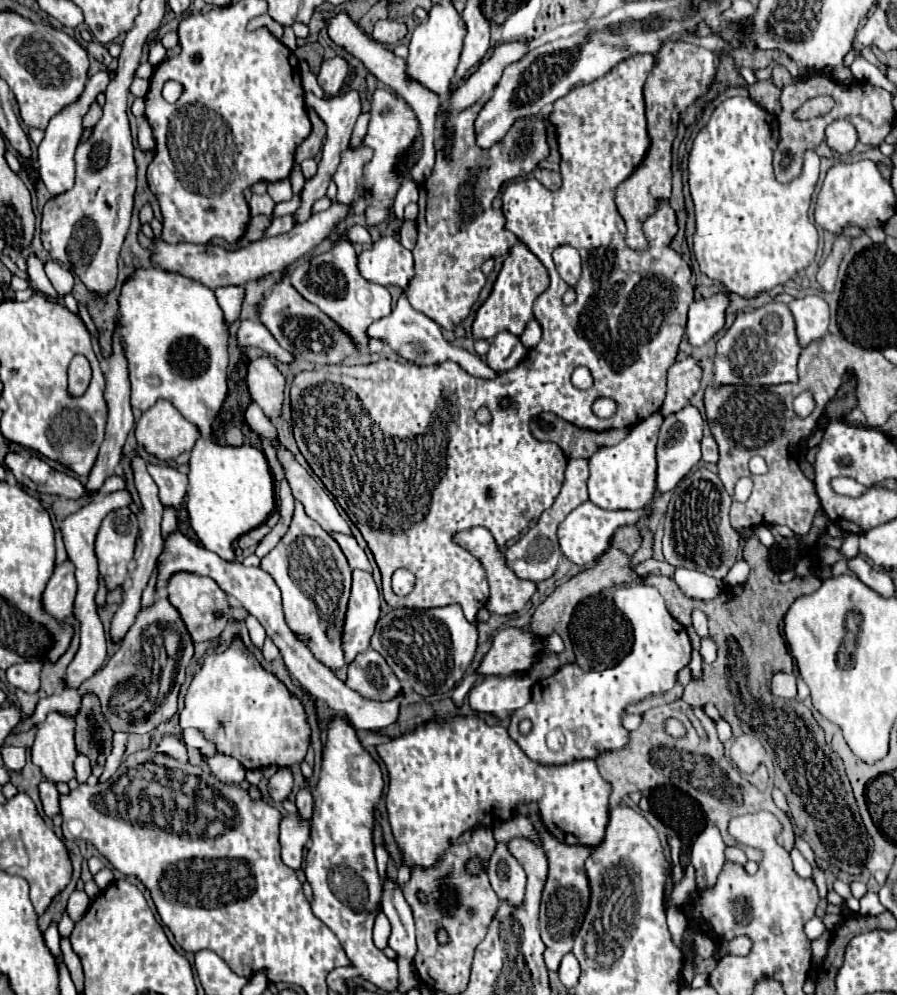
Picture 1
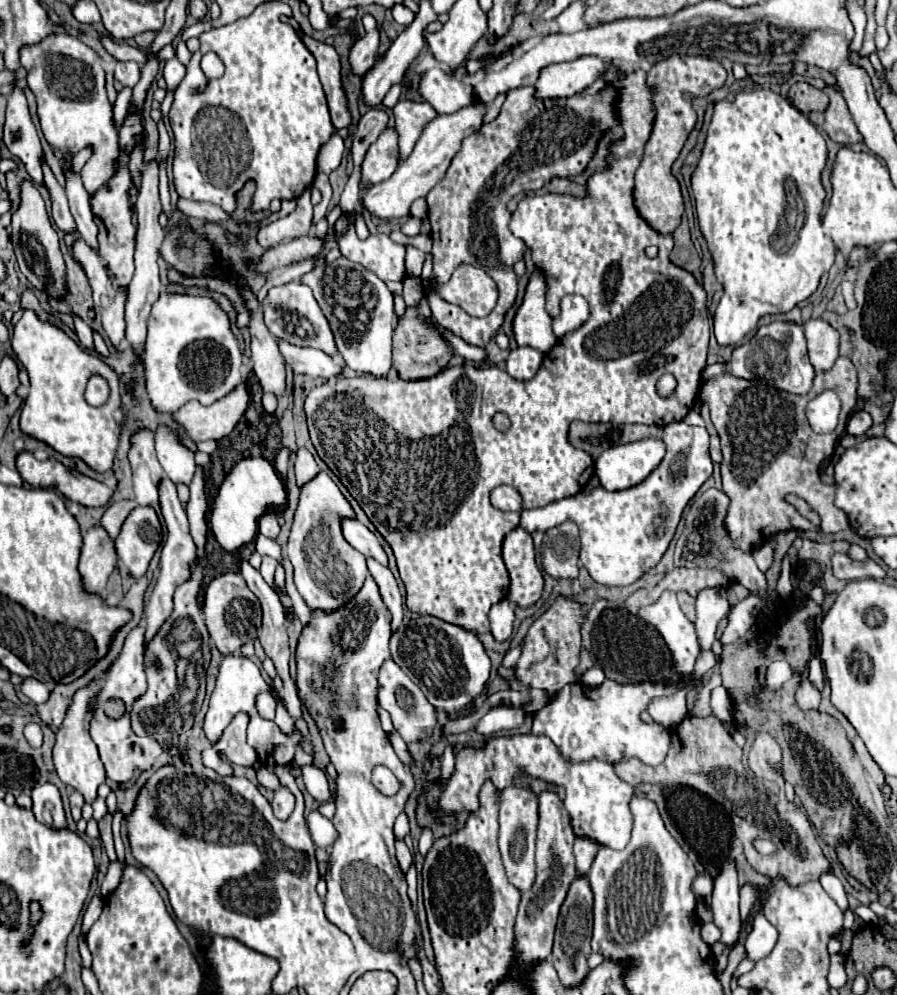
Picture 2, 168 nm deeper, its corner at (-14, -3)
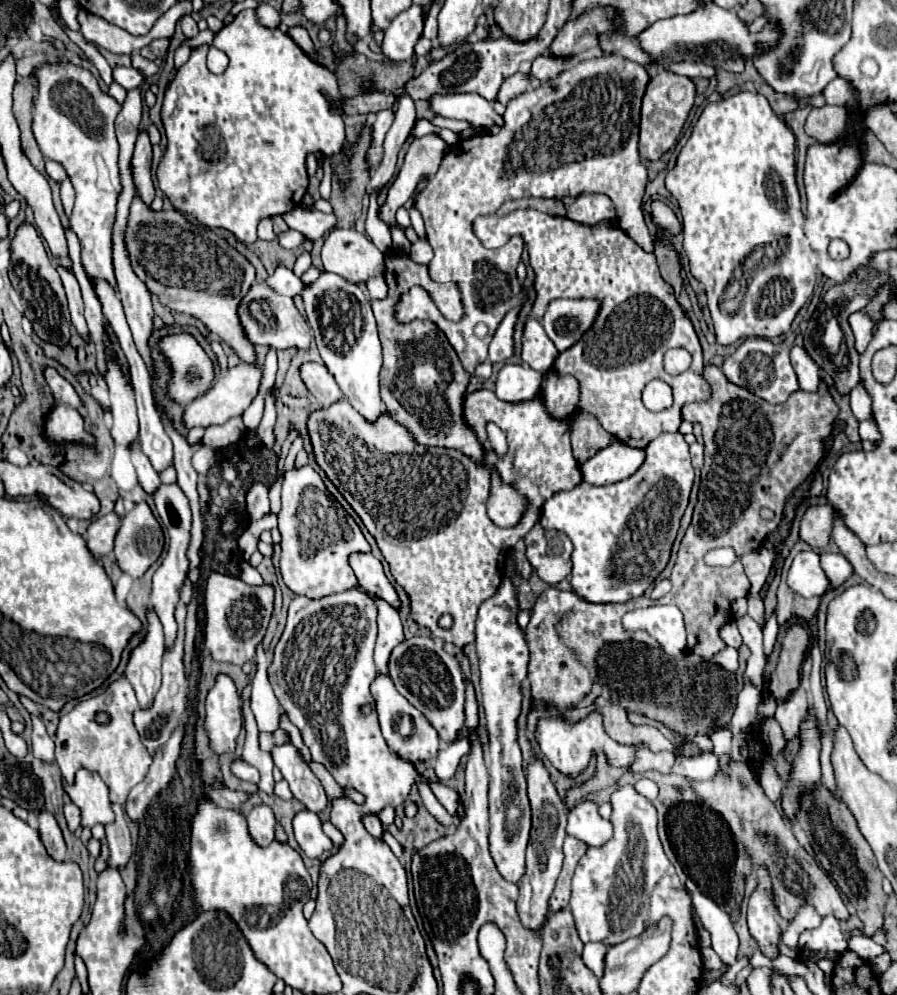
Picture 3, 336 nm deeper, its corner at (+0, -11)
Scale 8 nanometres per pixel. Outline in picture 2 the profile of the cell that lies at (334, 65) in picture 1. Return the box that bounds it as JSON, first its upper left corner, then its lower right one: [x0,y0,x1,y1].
[349,14,379,76]

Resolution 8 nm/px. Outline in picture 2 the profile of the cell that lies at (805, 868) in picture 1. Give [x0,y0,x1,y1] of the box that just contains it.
[821,874,849,912]

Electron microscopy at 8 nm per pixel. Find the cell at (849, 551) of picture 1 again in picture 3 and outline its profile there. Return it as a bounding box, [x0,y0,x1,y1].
[821,554,853,586]

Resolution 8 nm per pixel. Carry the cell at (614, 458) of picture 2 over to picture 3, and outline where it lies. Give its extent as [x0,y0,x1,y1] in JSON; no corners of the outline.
[581,442,645,486]

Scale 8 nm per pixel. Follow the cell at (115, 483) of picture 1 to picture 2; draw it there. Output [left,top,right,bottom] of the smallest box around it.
[17,452,113,506]

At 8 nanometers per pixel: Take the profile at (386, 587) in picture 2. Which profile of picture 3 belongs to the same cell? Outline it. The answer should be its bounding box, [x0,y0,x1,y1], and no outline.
[373,596,403,674]

